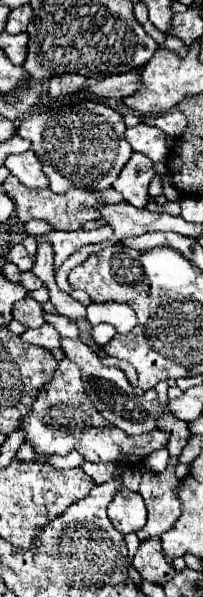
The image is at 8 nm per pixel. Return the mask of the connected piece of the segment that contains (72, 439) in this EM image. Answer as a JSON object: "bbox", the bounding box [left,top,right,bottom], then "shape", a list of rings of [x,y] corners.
{"bbox":[20,359,168,465],"shape":[[[68,359],[58,363],[52,383],[48,383],[48,387],[40,391],[40,399],[36,399],[28,419],[20,423],[20,429],[26,431],[26,441],[34,447],[36,453],[68,455],[72,449],[76,449],[86,461],[92,461],[92,463],[120,461],[126,465],[138,465],[144,461],[148,453],[162,449],[168,443],[168,437],[164,431],[128,435],[120,431],[118,427],[110,425],[88,399],[82,385],[80,369]]]}

